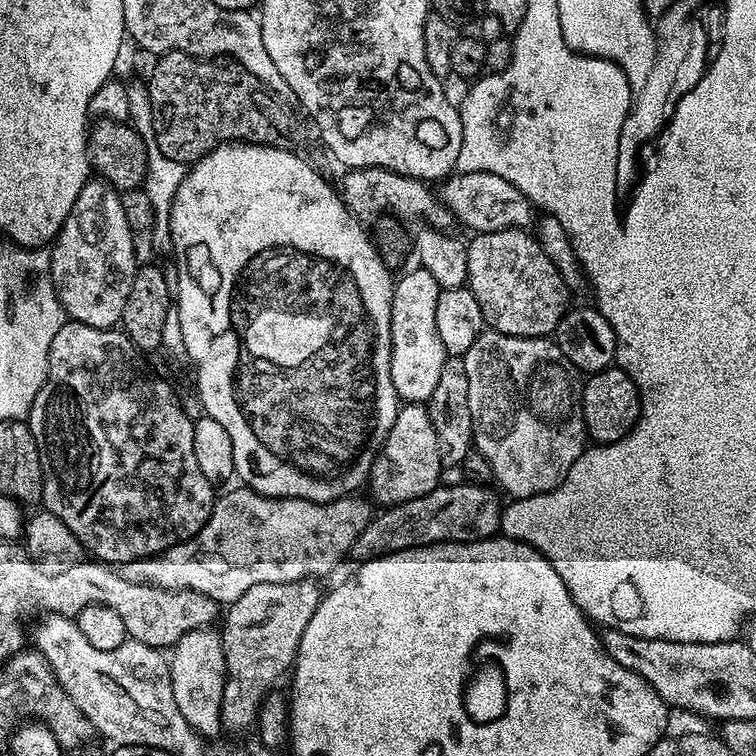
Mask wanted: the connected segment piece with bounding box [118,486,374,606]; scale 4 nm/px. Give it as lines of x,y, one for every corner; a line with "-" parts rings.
236,486
233,492
226,493
221,500
219,497
213,503
210,518
196,536
175,544
158,556
121,564
118,571
130,578
130,582
153,584
170,590
194,590
198,594
206,594
221,606
233,604
254,586
268,582
298,584
302,580
328,576
339,566
340,559
351,553
354,542
372,520
373,501
368,498
363,500
362,497
360,494
349,494
333,504
319,504
289,496
263,496
247,486

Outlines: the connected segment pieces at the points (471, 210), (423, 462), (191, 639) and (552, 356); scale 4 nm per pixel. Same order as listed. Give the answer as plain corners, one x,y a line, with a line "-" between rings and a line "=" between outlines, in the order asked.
461,172
453,174
443,181
438,195
444,201
457,221
460,220
473,233
497,232
507,228
531,229
534,205
518,186
506,182
506,178
498,178
498,174
489,172
=
405,403
396,415
394,426
372,467
371,499
380,506
420,500
441,483
441,469
438,429
434,426
427,407
424,404
=
210,627
190,630
190,634
184,634
171,649
170,667
174,702
178,702
178,710
182,710
182,718
186,718
192,729
205,738
221,735
220,715
226,658
222,650
220,632
215,627
=
491,330
481,332
480,337
474,342
474,346
470,346
470,350
464,352
462,359
466,366
466,380
470,382
470,418
472,419
470,431
474,448
475,451
484,455
486,462
490,462
495,483
497,485
500,483
509,492
509,497
518,500
554,490
566,478
570,466
574,466
574,462
578,462
578,458
583,454
590,440
588,430
584,427
585,381
582,379
580,369
572,365
570,358
566,358
566,354
562,354
555,339
535,336
507,336

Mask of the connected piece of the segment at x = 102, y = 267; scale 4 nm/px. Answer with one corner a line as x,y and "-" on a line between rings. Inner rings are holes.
99,178
89,179
50,248
52,285
56,287
60,304
71,319
95,328
116,328
123,321
126,298
130,298
130,286
134,286
138,267
135,238
137,239
132,224
128,221
121,193

